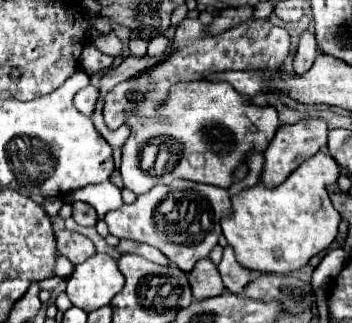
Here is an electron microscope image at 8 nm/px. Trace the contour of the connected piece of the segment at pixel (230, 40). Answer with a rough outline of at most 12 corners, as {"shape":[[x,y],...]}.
{"shape":[[185,18],[165,62],[105,94],[111,130],[127,110],[157,114],[175,82],[277,70],[289,34],[247,20],[205,36]]}

